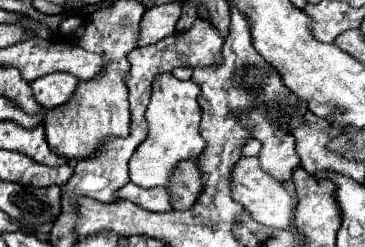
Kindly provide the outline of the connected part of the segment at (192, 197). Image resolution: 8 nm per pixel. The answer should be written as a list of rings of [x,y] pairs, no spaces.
[[[183,161],[181,165],[177,165],[169,183],[169,191],[173,209],[177,211],[181,209],[185,211],[197,201],[197,197],[203,191],[203,183],[201,183],[201,169],[197,169],[195,161]]]

